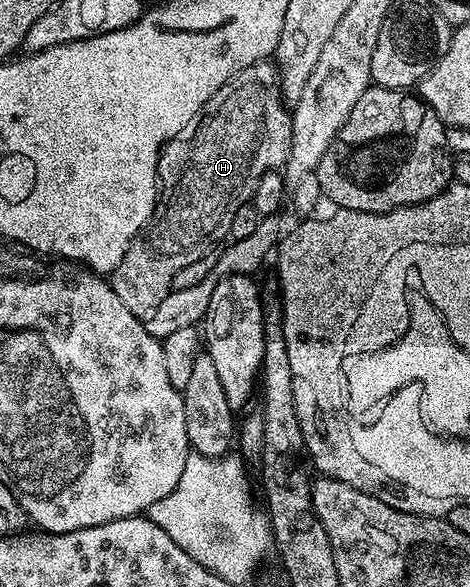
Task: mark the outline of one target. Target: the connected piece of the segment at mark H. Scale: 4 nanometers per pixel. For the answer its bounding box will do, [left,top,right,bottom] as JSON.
[109,61,291,316]

